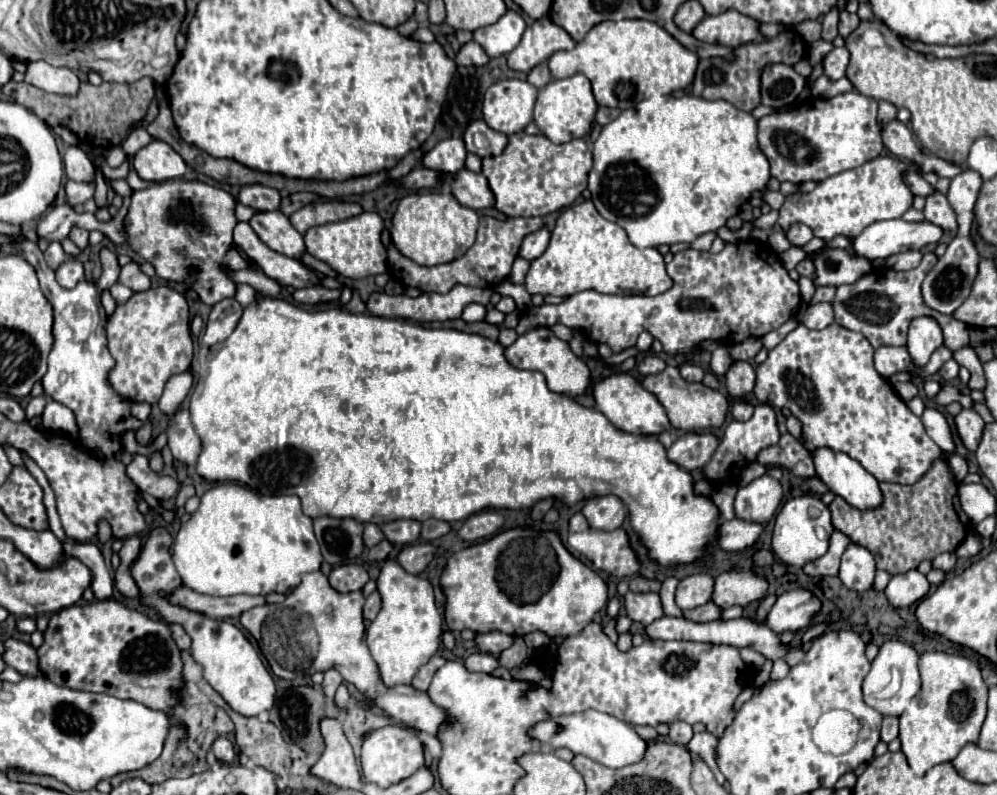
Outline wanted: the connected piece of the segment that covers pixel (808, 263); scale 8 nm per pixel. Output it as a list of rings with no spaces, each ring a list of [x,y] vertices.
[[[810,258],[802,260],[802,262],[796,266],[796,272],[798,272],[800,276],[810,278],[810,280],[814,280],[814,278],[816,278],[816,268],[814,268],[814,262],[812,262]]]

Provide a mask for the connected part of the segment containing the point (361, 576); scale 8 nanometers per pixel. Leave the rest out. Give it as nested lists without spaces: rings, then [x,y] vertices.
[[[344,564],[344,566],[336,566],[332,568],[330,576],[330,586],[336,590],[336,592],[354,592],[354,590],[362,590],[362,586],[368,582],[368,574],[362,566],[356,566],[356,564]]]

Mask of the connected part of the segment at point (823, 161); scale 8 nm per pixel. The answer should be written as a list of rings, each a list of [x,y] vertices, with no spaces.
[[[846,92],[846,94],[838,94],[834,98],[828,98],[828,100],[816,98],[796,110],[760,118],[758,120],[758,142],[760,142],[760,150],[770,160],[772,176],[780,182],[788,180],[794,184],[802,184],[808,180],[822,182],[834,174],[858,168],[858,166],[878,158],[884,150],[884,144],[882,144],[880,126],[876,120],[876,110],[878,110],[878,102],[874,98],[868,98],[860,92]]]

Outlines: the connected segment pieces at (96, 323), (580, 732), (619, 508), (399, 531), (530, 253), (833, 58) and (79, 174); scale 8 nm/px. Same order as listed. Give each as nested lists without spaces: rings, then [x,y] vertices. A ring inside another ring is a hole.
[[[24,240],[18,246],[24,258],[36,268],[40,288],[54,308],[54,344],[48,354],[48,372],[42,378],[44,392],[76,414],[80,440],[86,448],[98,448],[108,458],[112,454],[118,456],[122,450],[122,434],[126,430],[140,428],[142,422],[130,416],[132,402],[118,398],[118,394],[114,394],[114,390],[110,390],[110,384],[106,382],[106,374],[114,368],[114,358],[110,356],[106,346],[106,312],[100,306],[100,294],[88,280],[78,282],[78,286],[72,290],[62,288],[54,278],[54,270],[46,266],[44,254],[34,242]]]
[[[584,710],[580,714],[542,720],[528,730],[528,738],[538,740],[542,746],[548,746],[552,750],[568,748],[574,754],[588,756],[594,762],[608,766],[608,768],[624,768],[630,764],[638,764],[644,760],[644,752],[648,748],[648,742],[642,740],[630,724],[626,724],[610,714],[598,712],[598,710]]]
[[[612,494],[588,498],[580,512],[586,516],[590,528],[594,530],[616,530],[626,518],[626,506],[618,496]]]
[[[398,520],[382,524],[386,540],[392,544],[412,544],[420,540],[420,522],[418,520]]]
[[[544,226],[542,230],[534,232],[534,234],[528,234],[528,236],[524,238],[522,246],[520,246],[518,256],[524,258],[524,260],[528,260],[528,262],[536,260],[538,256],[544,254],[544,250],[546,250],[546,246],[548,246],[548,240],[550,240],[550,232],[548,232],[546,226]]]
[[[834,48],[830,54],[826,54],[824,58],[824,74],[830,78],[830,80],[838,80],[846,74],[846,68],[848,68],[848,62],[850,62],[850,54],[846,48]]]
[[[70,146],[64,152],[64,168],[66,168],[68,180],[90,182],[94,178],[94,164],[88,160],[84,150],[80,150],[78,146]]]

